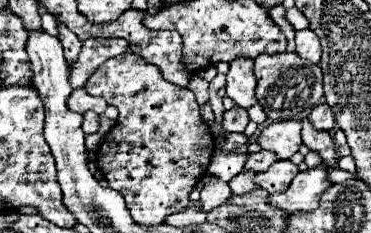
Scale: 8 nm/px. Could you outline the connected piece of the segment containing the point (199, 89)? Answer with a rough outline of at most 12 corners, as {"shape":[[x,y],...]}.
{"shape":[[197,74],[189,82],[189,90],[203,108],[209,102],[209,84]]}

